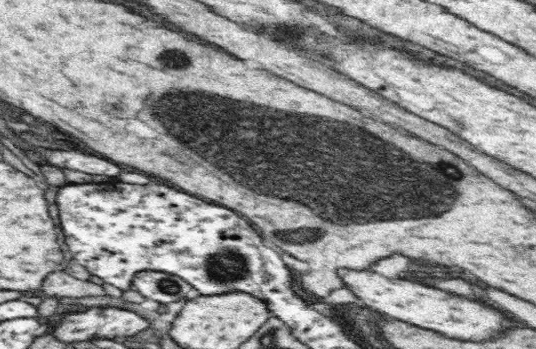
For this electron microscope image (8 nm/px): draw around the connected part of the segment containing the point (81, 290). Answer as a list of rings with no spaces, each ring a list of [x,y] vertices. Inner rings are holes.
[[[53,271],[45,277],[43,281],[43,287],[39,291],[33,291],[31,295],[39,297],[55,297],[57,300],[63,298],[84,298],[92,296],[107,296],[102,286],[94,285],[91,281],[81,281],[81,279],[75,279],[71,277],[69,273],[65,271]]]

